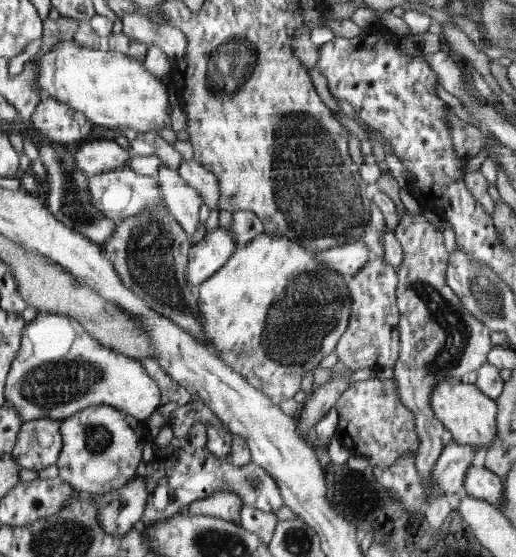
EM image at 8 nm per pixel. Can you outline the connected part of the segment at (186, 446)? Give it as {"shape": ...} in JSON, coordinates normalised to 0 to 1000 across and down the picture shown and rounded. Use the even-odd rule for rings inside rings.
{"shape":[[[378,758],[366,776],[353,785],[335,785],[322,801],[304,801],[298,790],[285,795],[275,811],[275,831],[267,838],[266,856],[279,860],[279,873],[289,883],[289,908],[275,923],[275,932],[254,955],[283,955],[291,946],[316,930],[326,930],[351,916],[362,914],[374,901],[403,894],[421,880],[442,880],[469,896],[469,903],[494,910],[510,919],[533,921],[552,908],[547,898],[545,876],[517,847],[490,829],[469,840],[453,840],[444,822],[421,828],[401,801],[401,768],[393,758]],[[308,880],[328,890],[328,898],[312,901],[320,912],[300,912],[297,885]]]}

